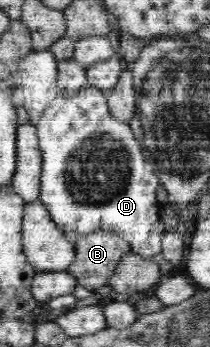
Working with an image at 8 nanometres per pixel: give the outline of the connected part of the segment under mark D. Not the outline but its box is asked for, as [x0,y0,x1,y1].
[36,87,165,259]

